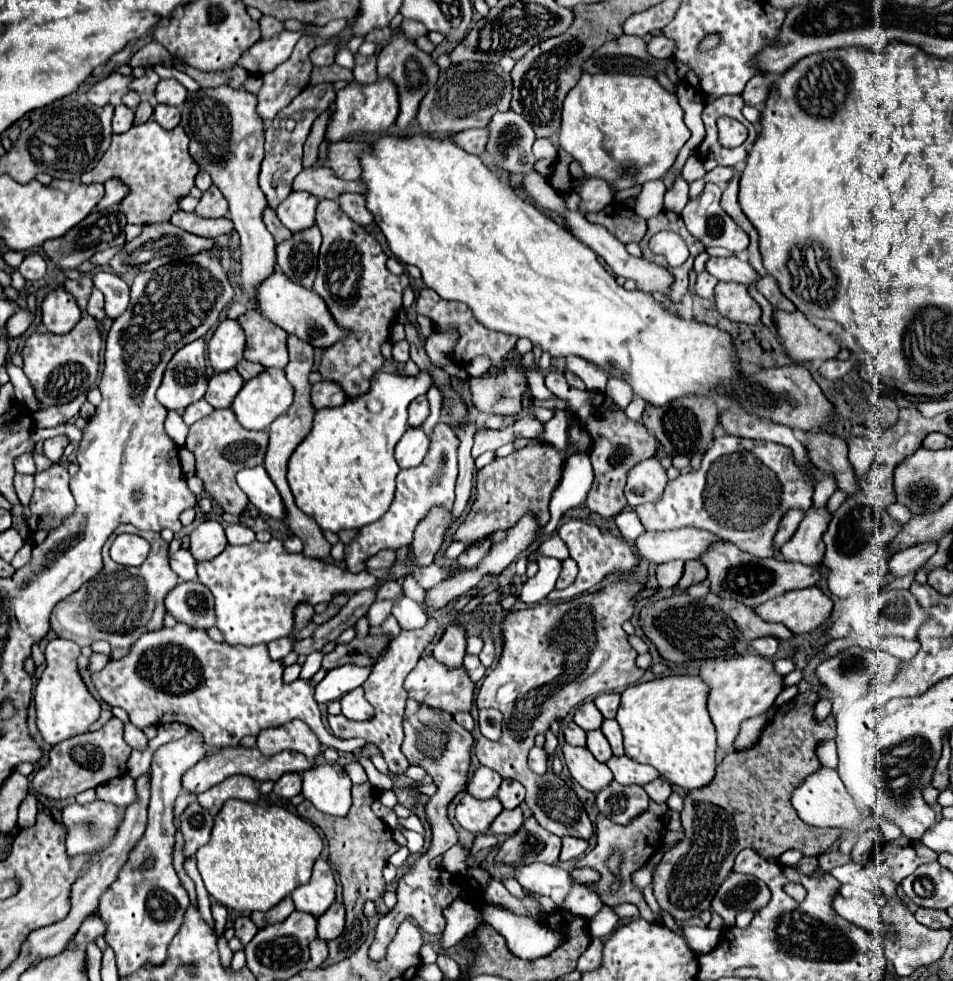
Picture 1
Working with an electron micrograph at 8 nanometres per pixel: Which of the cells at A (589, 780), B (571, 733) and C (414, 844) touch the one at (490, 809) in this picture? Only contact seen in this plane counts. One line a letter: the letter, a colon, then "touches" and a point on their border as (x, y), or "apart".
A: apart
B: apart
C: apart

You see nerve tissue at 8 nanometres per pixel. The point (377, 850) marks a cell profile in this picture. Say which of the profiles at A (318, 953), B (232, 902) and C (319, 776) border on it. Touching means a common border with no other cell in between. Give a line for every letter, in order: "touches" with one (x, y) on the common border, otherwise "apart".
A: touches (327, 955)
B: touches (304, 819)
C: touches (338, 816)

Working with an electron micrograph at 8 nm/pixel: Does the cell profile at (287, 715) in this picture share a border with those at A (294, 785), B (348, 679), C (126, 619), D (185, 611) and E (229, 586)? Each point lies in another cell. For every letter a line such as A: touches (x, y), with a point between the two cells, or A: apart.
A: apart
B: touches (314, 696)
C: touches (134, 641)
D: touches (191, 625)
E: touches (245, 645)

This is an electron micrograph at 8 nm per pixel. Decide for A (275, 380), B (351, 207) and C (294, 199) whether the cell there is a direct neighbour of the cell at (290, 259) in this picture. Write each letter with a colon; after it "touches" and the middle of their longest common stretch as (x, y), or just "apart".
A: apart
B: apart
C: touches (303, 229)

